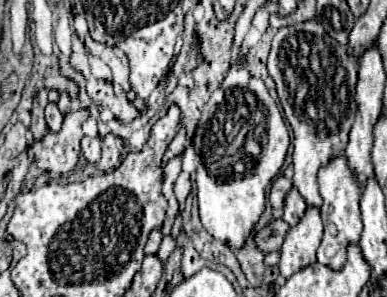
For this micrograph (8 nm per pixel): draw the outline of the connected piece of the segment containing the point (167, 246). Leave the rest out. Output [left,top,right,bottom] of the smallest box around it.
[158,235,176,261]

